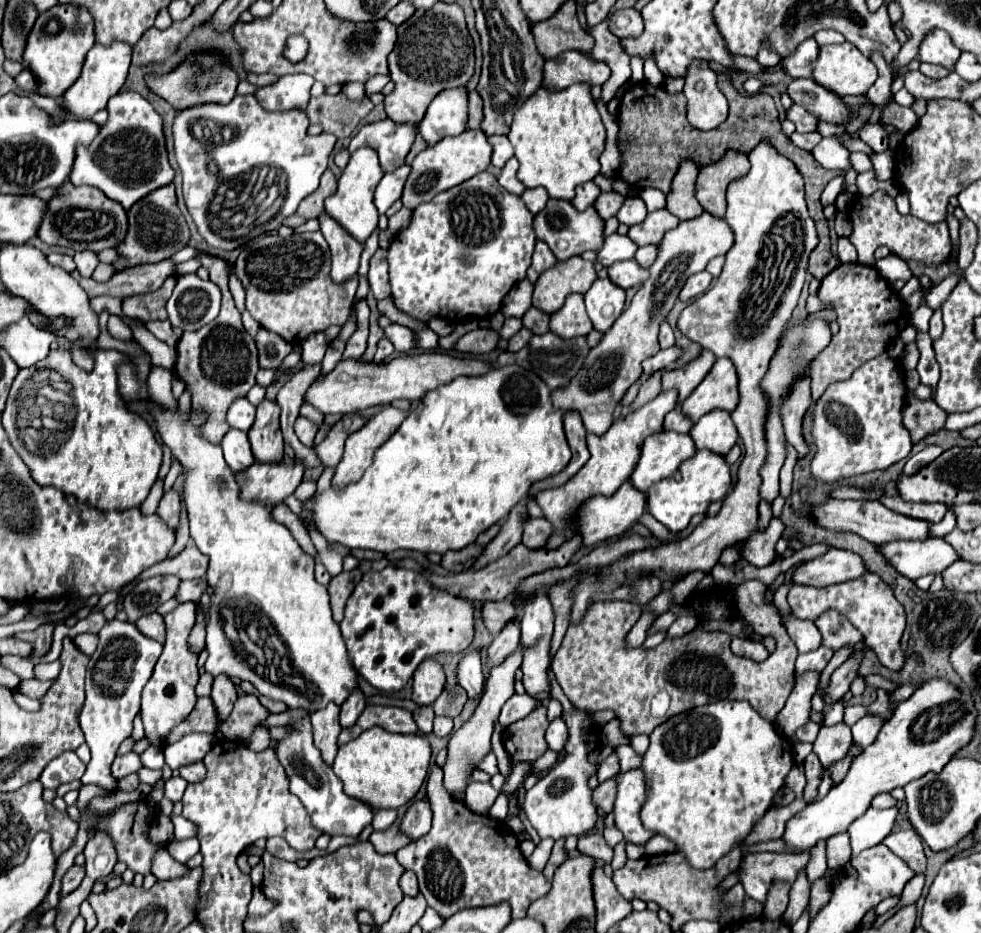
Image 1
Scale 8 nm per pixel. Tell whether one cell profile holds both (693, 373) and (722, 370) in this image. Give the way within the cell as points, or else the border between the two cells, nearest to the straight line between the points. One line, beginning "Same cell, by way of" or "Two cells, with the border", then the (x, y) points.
Two cells, with the border (680, 407), (684, 400), (696, 389), (696, 386), (704, 380), (717, 359)

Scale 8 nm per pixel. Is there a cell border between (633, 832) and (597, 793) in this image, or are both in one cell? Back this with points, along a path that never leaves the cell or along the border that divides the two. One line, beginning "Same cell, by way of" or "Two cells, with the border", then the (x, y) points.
Two cells, with the border (612, 813), (615, 802), (615, 793), (617, 792), (615, 777)

